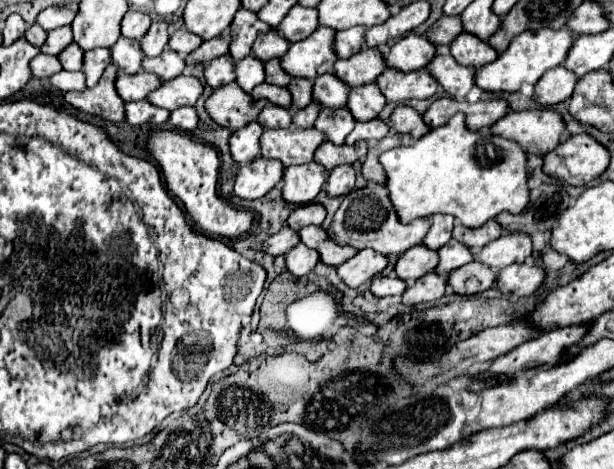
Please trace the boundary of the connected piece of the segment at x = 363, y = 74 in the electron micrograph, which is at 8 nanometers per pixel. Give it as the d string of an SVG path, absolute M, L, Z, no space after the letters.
M366 48L356 52L356 56L346 60L336 60L334 76L348 84L350 88L374 82L386 70L384 60L376 48Z

